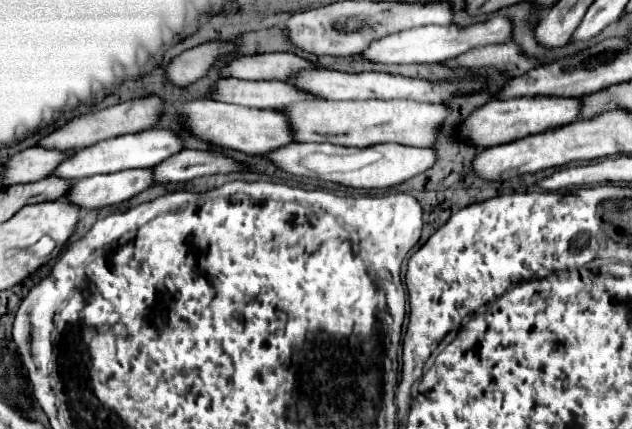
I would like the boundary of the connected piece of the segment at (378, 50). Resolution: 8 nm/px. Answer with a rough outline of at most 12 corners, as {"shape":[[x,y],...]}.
{"shape":[[503,15],[467,29],[425,25],[371,41],[361,59],[441,63],[471,47],[505,43]]}

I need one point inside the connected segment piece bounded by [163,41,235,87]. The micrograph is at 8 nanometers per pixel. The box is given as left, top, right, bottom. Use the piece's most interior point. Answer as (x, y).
(191, 65)

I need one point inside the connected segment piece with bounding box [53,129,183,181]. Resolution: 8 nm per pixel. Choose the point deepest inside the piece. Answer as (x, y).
(149, 147)

